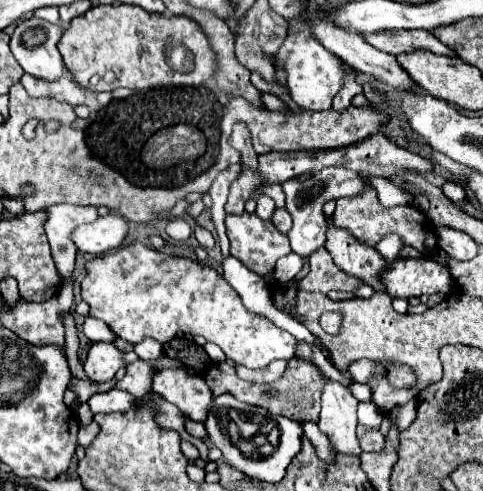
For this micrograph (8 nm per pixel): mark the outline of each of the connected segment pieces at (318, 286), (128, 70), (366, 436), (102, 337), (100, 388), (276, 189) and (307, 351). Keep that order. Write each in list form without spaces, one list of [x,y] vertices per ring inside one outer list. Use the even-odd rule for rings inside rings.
[[[324,246],[318,248],[316,252],[312,252],[312,256],[308,260],[310,260],[310,272],[306,278],[302,278],[298,282],[298,290],[322,292],[322,294],[338,290],[338,292],[350,292],[352,294],[360,284],[364,284],[360,278],[342,272],[332,262],[332,258]]]
[[[112,4],[112,6],[96,6],[90,8],[88,12],[76,16],[68,30],[64,32],[64,36],[58,42],[58,50],[64,58],[66,68],[72,72],[74,80],[82,86],[82,88],[90,88],[90,90],[114,90],[114,88],[132,88],[132,90],[148,90],[148,88],[164,88],[164,86],[177,87],[197,87],[204,82],[208,82],[216,72],[218,72],[218,62],[216,62],[216,54],[208,42],[208,36],[202,32],[202,28],[188,16],[168,16],[166,14],[158,14],[158,12],[146,12],[140,6],[132,6],[132,4]],[[184,42],[186,48],[190,48],[194,52],[196,58],[196,66],[190,74],[176,74],[174,70],[170,70],[170,66],[166,64],[166,46],[170,44],[178,44]],[[98,74],[100,82],[96,86],[90,84],[90,78]]]
[[[358,424],[358,436],[360,436],[360,446],[364,448],[364,452],[378,452],[384,444],[384,436],[380,430],[372,430],[372,428],[366,428],[362,424]]]
[[[88,316],[88,318],[84,320],[82,332],[84,332],[90,340],[94,340],[94,342],[112,342],[112,340],[116,338],[114,332],[108,328],[108,324],[104,324],[102,320],[96,320],[96,318],[92,318],[92,316]]]
[[[76,380],[74,386],[70,386],[70,390],[76,392],[82,402],[86,402],[92,394],[96,394],[96,392],[106,392],[106,390],[114,388],[114,384],[116,384],[116,380],[110,380],[110,382],[104,382],[104,384],[94,384],[94,382],[90,384],[88,380]]]
[[[260,184],[258,188],[258,194],[264,194],[264,196],[270,196],[278,208],[286,208],[286,194],[282,190],[282,184]]]
[[[298,340],[296,342],[296,354],[294,354],[298,360],[304,360],[304,362],[308,362],[308,364],[314,364],[312,362],[312,346],[308,344],[308,342],[304,342],[304,340]]]

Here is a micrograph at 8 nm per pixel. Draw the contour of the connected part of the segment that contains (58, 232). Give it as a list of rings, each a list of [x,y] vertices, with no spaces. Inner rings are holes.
[[[52,204],[44,210],[48,216],[44,222],[44,232],[50,240],[56,268],[62,280],[68,280],[68,276],[74,270],[74,258],[76,258],[76,250],[72,248],[70,236],[76,226],[96,220],[98,212],[92,206],[74,206],[74,204]]]

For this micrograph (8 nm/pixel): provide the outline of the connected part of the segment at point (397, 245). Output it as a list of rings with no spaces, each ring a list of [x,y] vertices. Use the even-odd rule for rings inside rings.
[[[388,234],[388,236],[384,236],[384,238],[378,242],[376,250],[382,254],[384,260],[390,262],[392,258],[396,258],[396,256],[400,254],[402,246],[404,246],[404,242],[402,242],[400,236],[396,236],[396,234]]]

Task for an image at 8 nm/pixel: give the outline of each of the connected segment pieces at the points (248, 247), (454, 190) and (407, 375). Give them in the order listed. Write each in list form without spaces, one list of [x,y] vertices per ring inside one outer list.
[[[242,214],[242,216],[226,216],[226,234],[230,238],[230,254],[238,258],[246,268],[256,272],[258,276],[264,276],[274,270],[276,260],[286,256],[290,252],[288,238],[276,230],[272,222],[260,220],[256,214]]]
[[[446,182],[446,184],[442,186],[442,190],[444,190],[446,198],[450,198],[454,204],[460,204],[460,202],[466,198],[466,192],[464,192],[464,188],[462,188],[460,184],[454,184],[454,182]]]
[[[392,366],[388,370],[388,380],[390,380],[390,384],[396,384],[396,386],[412,386],[414,374],[408,366]]]

